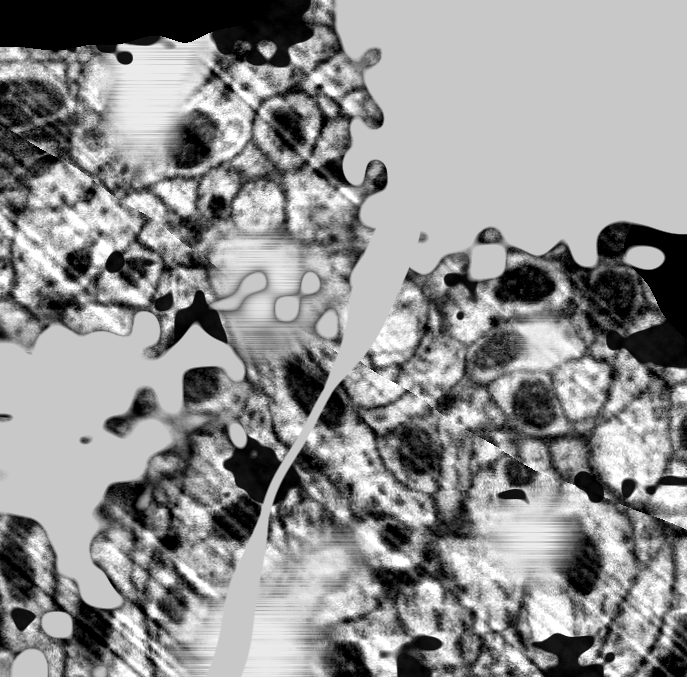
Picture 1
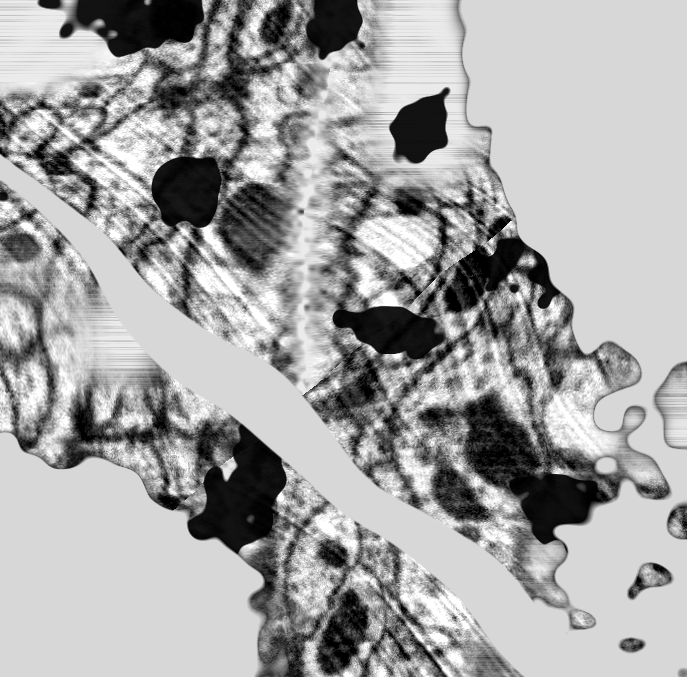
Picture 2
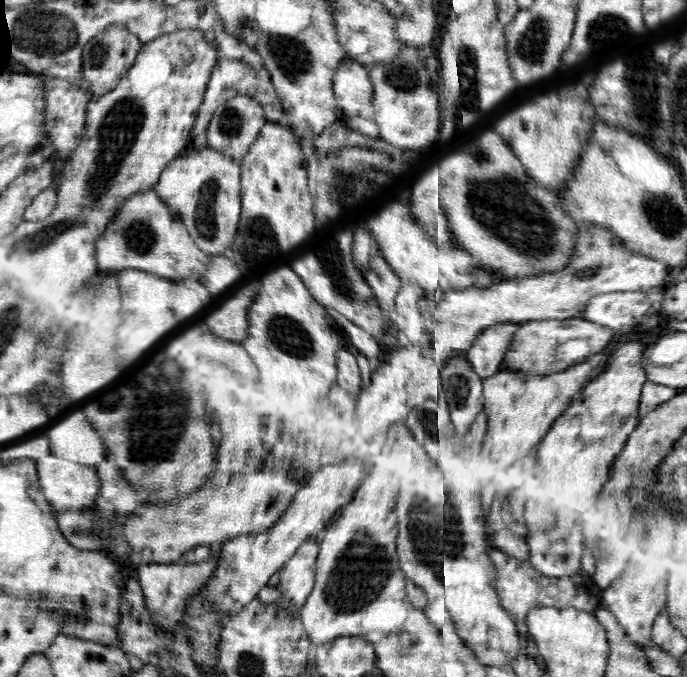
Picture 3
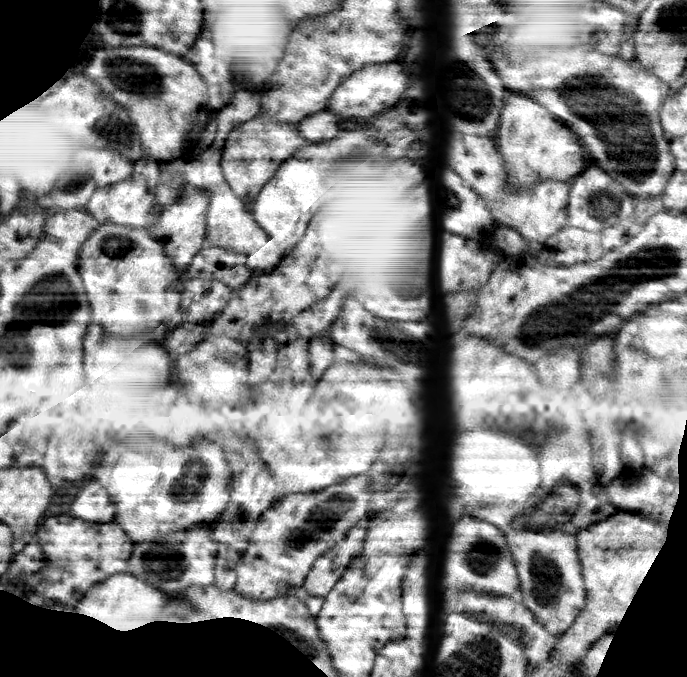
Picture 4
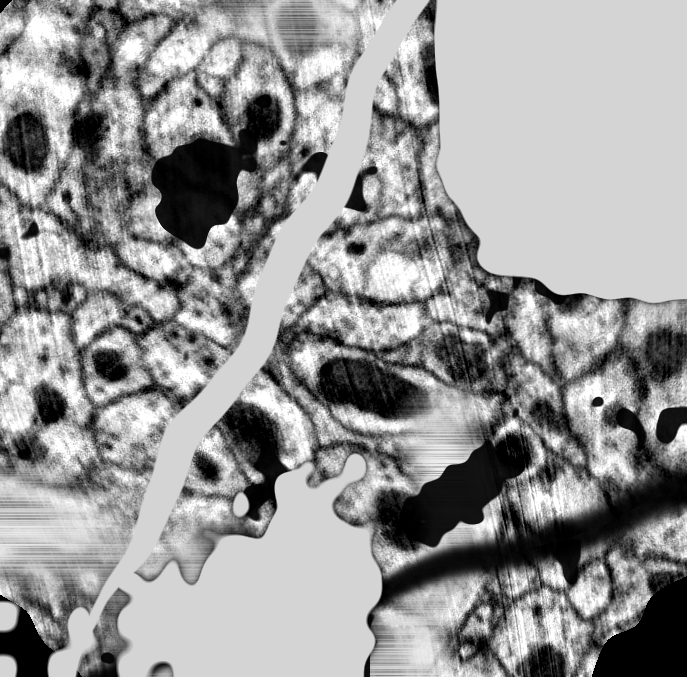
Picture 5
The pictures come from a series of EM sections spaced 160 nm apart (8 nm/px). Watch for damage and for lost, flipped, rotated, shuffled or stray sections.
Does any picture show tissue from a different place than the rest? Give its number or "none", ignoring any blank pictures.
none

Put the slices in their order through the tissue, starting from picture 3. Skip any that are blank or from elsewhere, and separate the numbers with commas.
3, 5, 1, 4, 2

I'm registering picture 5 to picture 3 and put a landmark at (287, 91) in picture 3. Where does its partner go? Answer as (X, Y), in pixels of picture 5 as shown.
(126, 303)

